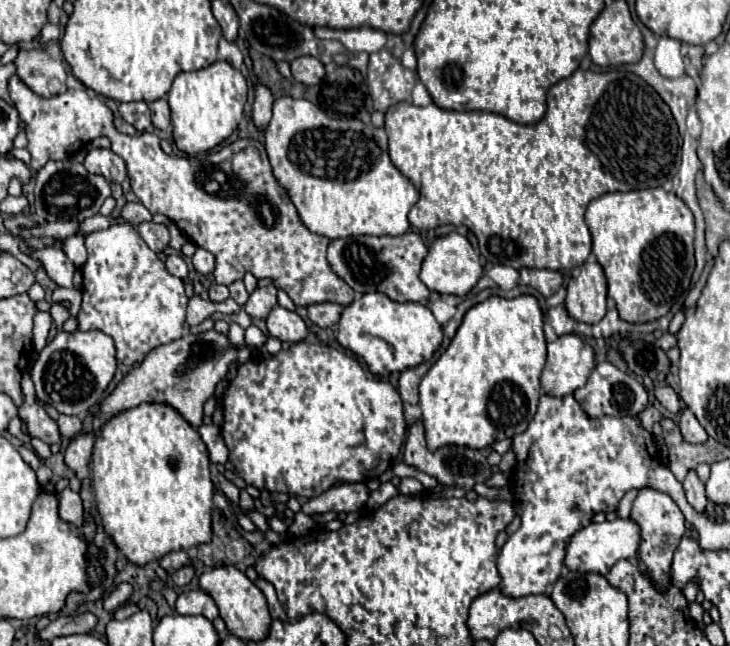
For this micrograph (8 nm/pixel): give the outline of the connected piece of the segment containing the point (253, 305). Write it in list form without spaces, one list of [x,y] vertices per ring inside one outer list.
[[[268,284],[268,286],[264,286],[264,288],[256,288],[252,294],[250,294],[250,298],[248,298],[248,302],[244,304],[244,310],[252,316],[252,318],[266,318],[268,316],[268,312],[274,308],[278,304],[278,300],[276,300],[276,286],[274,284]]]

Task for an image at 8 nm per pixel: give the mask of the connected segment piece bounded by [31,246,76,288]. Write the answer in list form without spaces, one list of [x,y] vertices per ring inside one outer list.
[[[42,248],[31,249],[31,257],[42,262],[46,274],[50,280],[54,280],[58,286],[64,288],[72,288],[72,274],[74,274],[74,264],[68,260],[68,256],[64,254],[64,250],[60,248]]]

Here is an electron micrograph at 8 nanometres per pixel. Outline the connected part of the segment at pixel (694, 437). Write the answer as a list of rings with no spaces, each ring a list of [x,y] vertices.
[[[684,408],[684,410],[680,412],[680,422],[678,422],[678,426],[680,426],[680,430],[682,430],[684,440],[690,442],[690,444],[702,444],[702,442],[708,440],[706,430],[700,426],[700,422],[696,420],[696,416],[694,416],[688,408]]]

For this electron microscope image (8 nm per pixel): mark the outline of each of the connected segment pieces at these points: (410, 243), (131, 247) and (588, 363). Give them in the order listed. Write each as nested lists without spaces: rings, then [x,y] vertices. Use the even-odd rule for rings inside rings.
[[[416,232],[402,236],[358,236],[338,238],[328,246],[328,262],[332,270],[346,280],[346,284],[360,294],[384,292],[396,302],[422,302],[430,300],[430,290],[420,282],[420,264],[428,254],[428,246]]]
[[[116,224],[106,230],[94,232],[86,236],[88,258],[82,266],[82,304],[76,316],[78,330],[102,330],[104,334],[114,338],[118,360],[126,366],[140,364],[144,356],[156,346],[178,340],[184,330],[184,314],[188,296],[184,292],[184,282],[172,274],[168,274],[164,262],[152,252],[146,242],[136,234],[132,224]]]
[[[564,334],[548,344],[548,360],[540,384],[550,396],[566,396],[582,388],[594,368],[594,350],[576,334]]]

